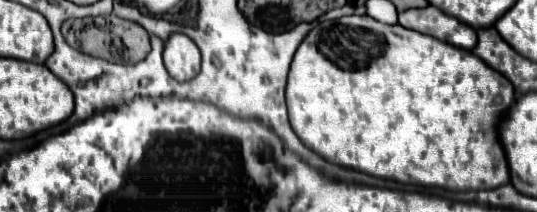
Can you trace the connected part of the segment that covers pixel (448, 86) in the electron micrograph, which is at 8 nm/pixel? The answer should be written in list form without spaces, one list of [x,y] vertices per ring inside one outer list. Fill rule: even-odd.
[[[370,16],[316,22],[294,54],[286,102],[296,136],[332,164],[402,184],[440,186],[454,192],[498,188],[510,182],[508,162],[496,134],[500,116],[514,102],[510,80],[494,72],[470,50],[434,40],[400,24],[382,24]]]

